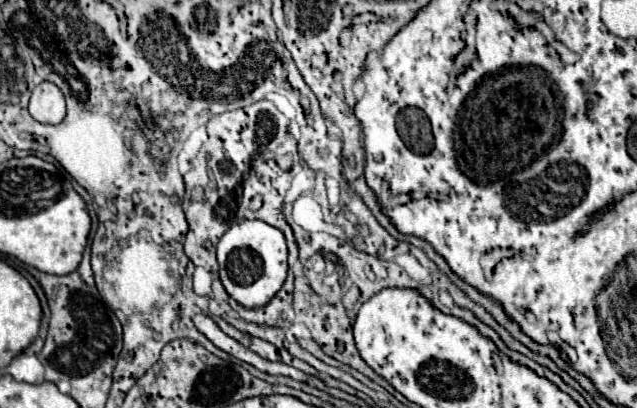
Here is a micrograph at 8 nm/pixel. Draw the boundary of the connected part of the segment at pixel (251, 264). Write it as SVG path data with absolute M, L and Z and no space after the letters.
M245 219L229 227L217 243L219 277L227 293L243 307L259 309L269 303L281 289L287 277L287 243L283 233L259 219Z

